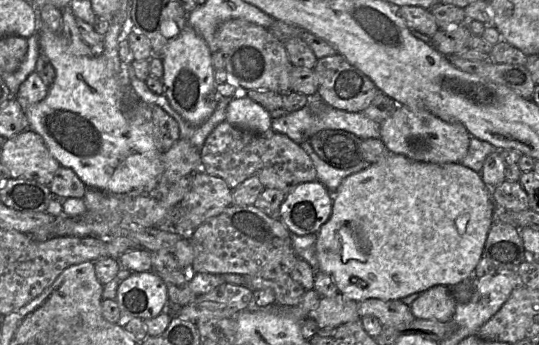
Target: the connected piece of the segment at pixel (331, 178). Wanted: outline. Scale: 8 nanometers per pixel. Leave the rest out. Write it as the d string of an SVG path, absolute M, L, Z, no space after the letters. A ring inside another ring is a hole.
M304 141L300 146L305 150L313 162L317 171L317 180L320 181L332 194L338 189L343 179L367 169L372 165L371 163L362 160L356 165L346 169L335 168L318 156L309 141Z

